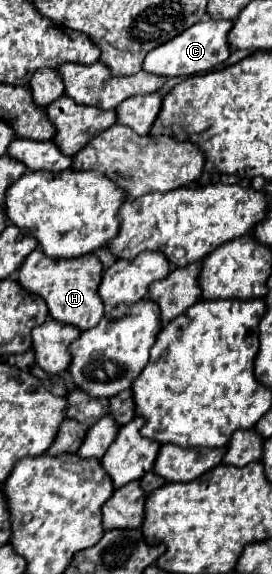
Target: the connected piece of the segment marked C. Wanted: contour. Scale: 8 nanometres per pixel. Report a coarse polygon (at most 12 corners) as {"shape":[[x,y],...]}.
{"shape":[[205,18],[147,54],[159,76],[211,72],[231,54],[231,20]]}

